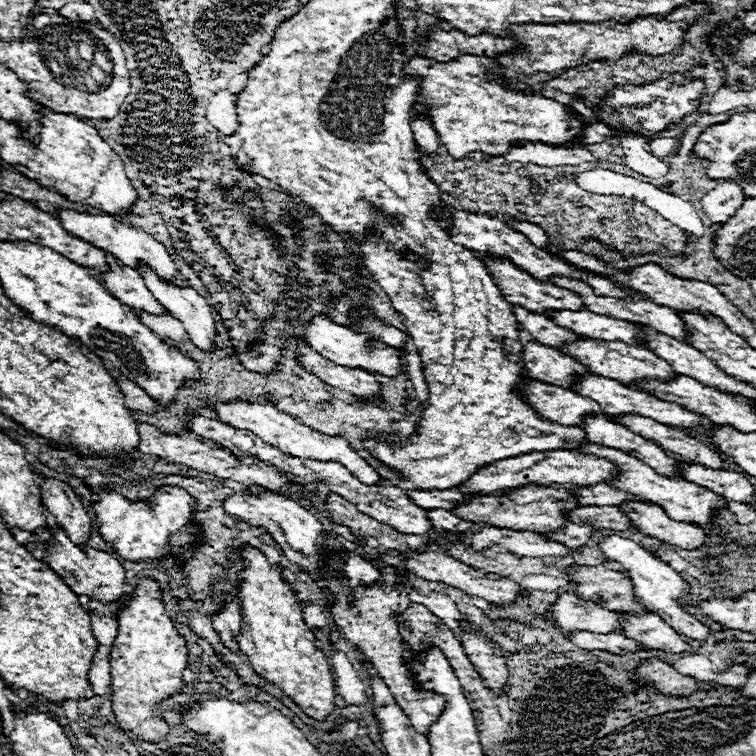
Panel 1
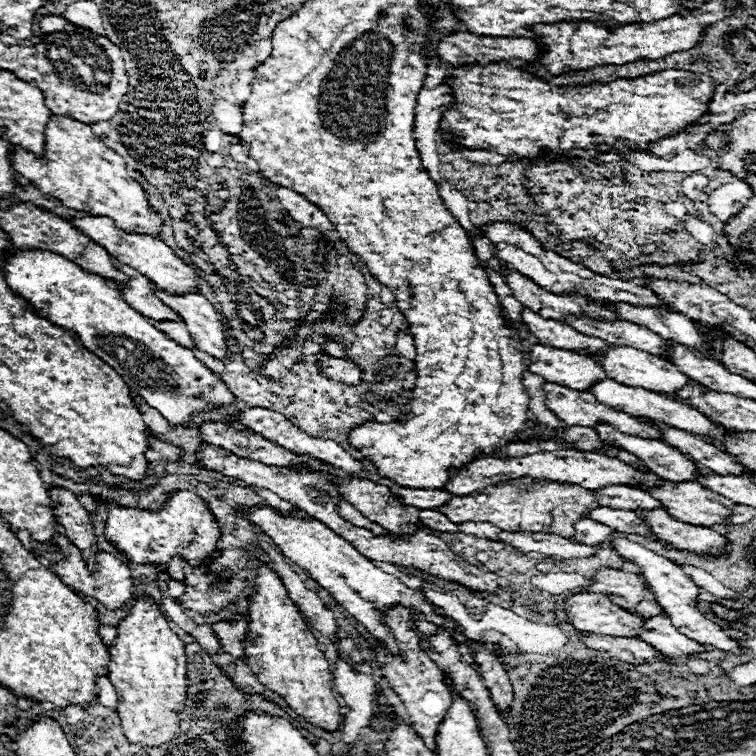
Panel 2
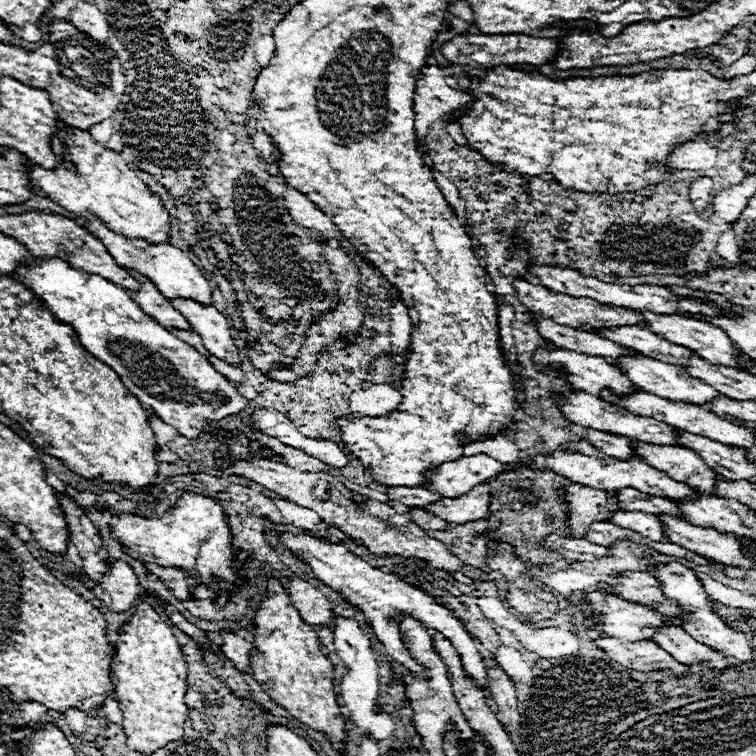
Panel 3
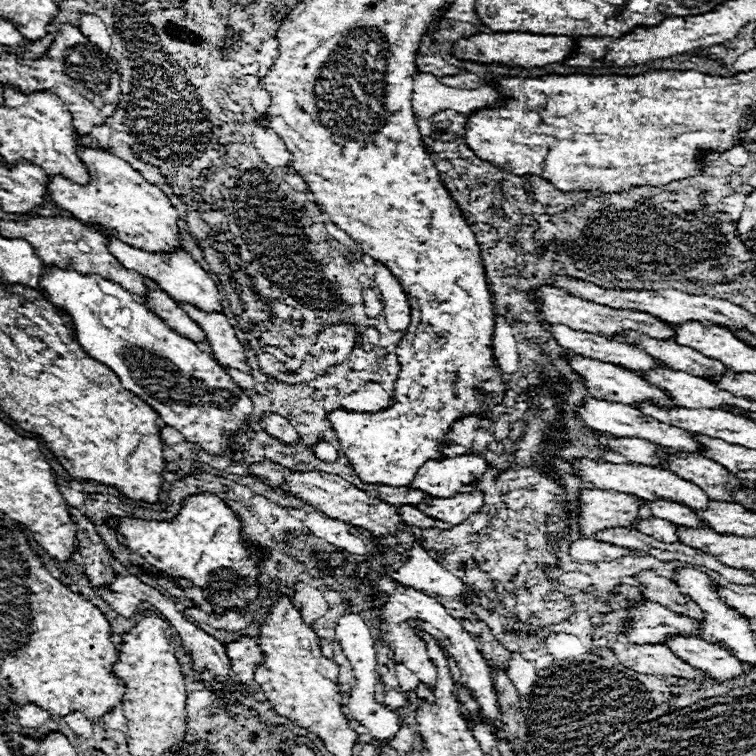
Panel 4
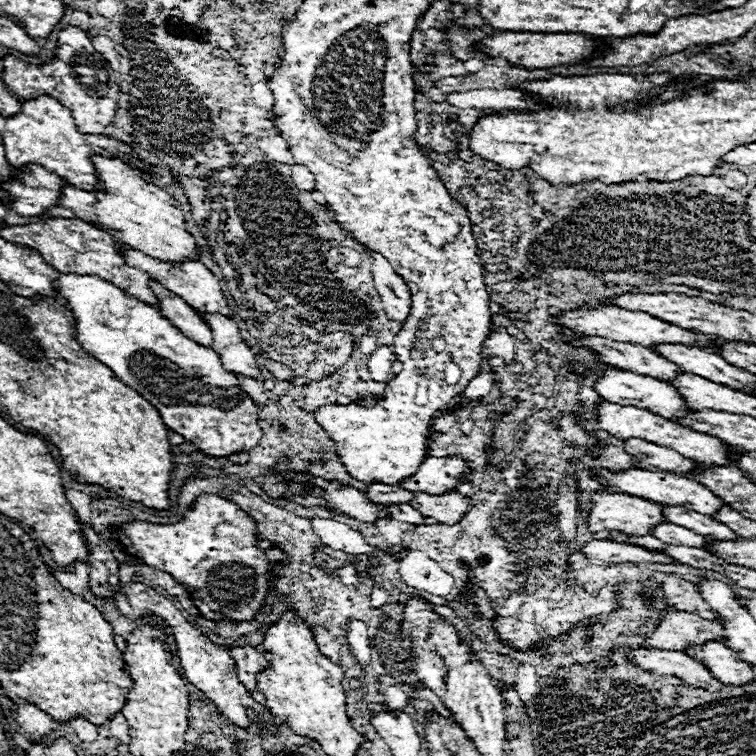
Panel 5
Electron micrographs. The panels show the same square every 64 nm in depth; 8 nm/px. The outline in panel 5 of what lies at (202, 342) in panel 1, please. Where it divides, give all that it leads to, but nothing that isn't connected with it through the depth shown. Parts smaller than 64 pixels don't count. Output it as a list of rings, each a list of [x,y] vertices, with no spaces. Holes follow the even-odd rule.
[[[200,314],[200,316],[212,328],[212,336],[214,336],[212,348],[218,352],[224,368],[228,368],[228,372],[232,374],[242,374],[260,380],[262,374],[256,356],[252,348],[246,344],[246,340],[240,336],[236,322],[222,314]]]

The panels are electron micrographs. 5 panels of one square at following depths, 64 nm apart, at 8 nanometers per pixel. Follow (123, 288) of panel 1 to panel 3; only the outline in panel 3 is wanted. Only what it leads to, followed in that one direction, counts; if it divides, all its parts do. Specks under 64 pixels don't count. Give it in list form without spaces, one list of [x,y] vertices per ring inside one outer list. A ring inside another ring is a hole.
[[[130,272],[132,276],[136,276],[136,280],[140,280],[140,292],[132,292],[132,300],[136,300],[136,304],[140,304],[140,308],[144,308],[144,312],[148,312],[148,316],[156,318],[162,326],[166,328],[178,328],[178,330],[190,330],[192,326],[188,324],[188,320],[176,312],[176,308],[172,308],[172,304],[168,304],[168,298],[162,296],[162,292],[142,274],[138,272]]]

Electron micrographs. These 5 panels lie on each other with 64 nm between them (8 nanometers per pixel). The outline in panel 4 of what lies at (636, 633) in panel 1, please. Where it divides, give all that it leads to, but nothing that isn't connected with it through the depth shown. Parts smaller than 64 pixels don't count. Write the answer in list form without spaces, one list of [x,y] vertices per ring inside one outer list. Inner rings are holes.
[[[678,636],[666,642],[666,646],[676,652],[682,660],[688,660],[688,664],[694,664],[718,682],[734,680],[736,676],[746,672],[744,662],[736,660],[736,656],[732,656],[728,650],[700,638]]]

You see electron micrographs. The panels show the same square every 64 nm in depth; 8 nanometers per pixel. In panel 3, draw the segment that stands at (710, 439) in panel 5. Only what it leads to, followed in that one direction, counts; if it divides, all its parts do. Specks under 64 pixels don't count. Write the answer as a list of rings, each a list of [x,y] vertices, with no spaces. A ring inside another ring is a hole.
[[[574,392],[568,400],[564,400],[562,404],[562,412],[566,414],[566,418],[574,424],[580,424],[584,428],[598,428],[600,432],[608,432],[608,434],[616,434],[616,436],[628,436],[628,438],[636,438],[636,440],[644,440],[648,444],[676,444],[678,446],[678,436],[676,436],[676,428],[652,420],[652,418],[644,418],[644,416],[636,416],[634,412],[628,412],[626,408],[620,408],[618,404],[608,404],[604,400],[600,400],[598,396],[592,396],[588,392]]]

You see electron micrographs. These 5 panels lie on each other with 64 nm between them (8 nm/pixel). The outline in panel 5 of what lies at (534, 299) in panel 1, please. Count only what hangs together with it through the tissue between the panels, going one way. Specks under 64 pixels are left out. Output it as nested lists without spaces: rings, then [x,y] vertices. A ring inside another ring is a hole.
[[[604,306],[604,308],[596,308],[596,310],[588,310],[588,308],[578,308],[566,314],[560,314],[560,324],[572,328],[574,332],[580,334],[588,334],[588,336],[604,336],[616,342],[630,342],[630,344],[640,344],[646,348],[652,348],[656,344],[684,344],[684,346],[698,346],[698,348],[708,348],[712,344],[712,338],[700,332],[690,332],[690,330],[682,330],[674,324],[668,324],[656,316],[650,316],[646,312],[638,312],[638,310],[626,310],[620,306]]]

